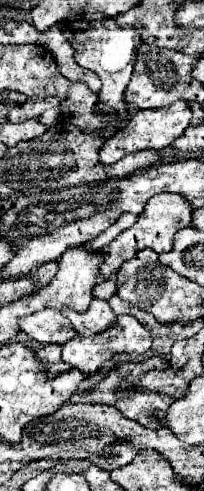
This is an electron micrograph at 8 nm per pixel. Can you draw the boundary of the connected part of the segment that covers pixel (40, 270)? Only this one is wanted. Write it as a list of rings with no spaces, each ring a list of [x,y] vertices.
[[[43,263],[41,267],[37,267],[37,271],[33,273],[33,279],[39,283],[39,285],[47,285],[53,275],[57,271],[57,263]]]

